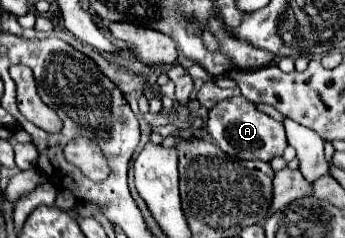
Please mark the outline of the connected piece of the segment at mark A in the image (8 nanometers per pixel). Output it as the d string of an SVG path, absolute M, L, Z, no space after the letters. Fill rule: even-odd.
M241 95L231 97L231 99L223 99L209 111L207 131L213 137L213 141L219 145L221 151L225 151L231 157L239 157L239 159L271 161L273 157L283 155L283 151L287 147L283 123L271 119L265 113L259 113L255 109L255 105Z

